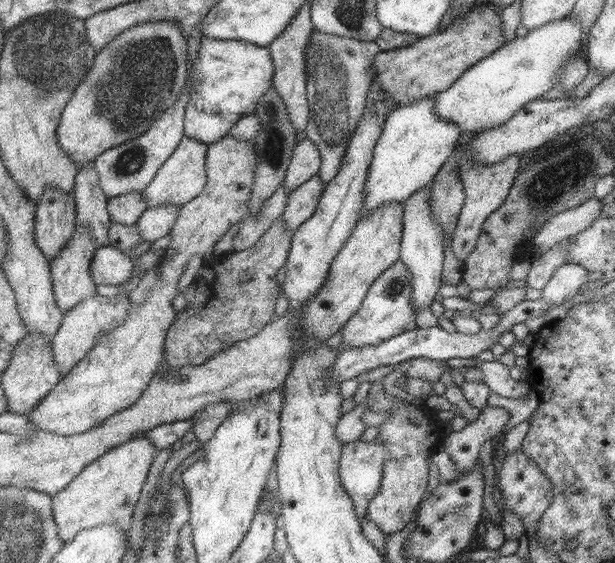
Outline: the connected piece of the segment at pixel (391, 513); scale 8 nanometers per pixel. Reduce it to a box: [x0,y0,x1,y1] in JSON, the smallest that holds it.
[365,381,444,535]

